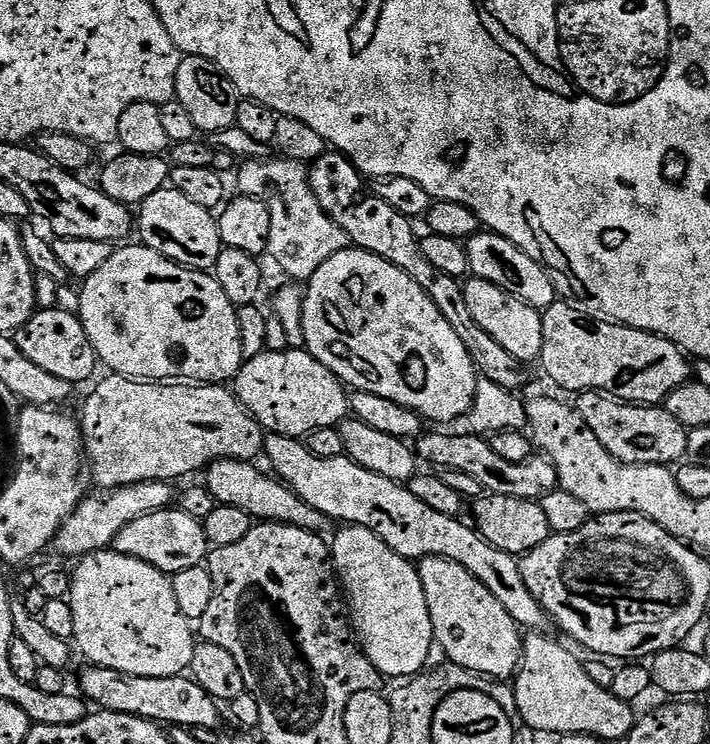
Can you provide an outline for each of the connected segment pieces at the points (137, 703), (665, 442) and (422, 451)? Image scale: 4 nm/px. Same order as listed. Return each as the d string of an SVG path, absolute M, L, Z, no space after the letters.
M94 664L81 670L80 688L83 699L105 712L140 716L161 726L220 728L221 705L188 674L170 678L142 678L138 674L122 674L122 670L110 670Z
M595 390L579 393L575 397L574 407L594 430L598 442L610 450L614 458L624 464L666 464L675 465L688 455L689 429L683 428L663 406L645 406L621 402L605 393Z
M436 430L440 432L421 431L420 435L415 437L414 451L421 461L433 464L433 469L449 472L458 470L462 474L470 474L470 478L478 478L478 482L483 486L485 493L493 496L509 496L510 498L522 498L523 500L539 501L540 497L546 492L553 492L558 486L556 479L556 468L547 456L543 454L534 454L526 462L506 462L498 454L494 454L491 443L483 435L467 434L468 436L451 436L448 430Z

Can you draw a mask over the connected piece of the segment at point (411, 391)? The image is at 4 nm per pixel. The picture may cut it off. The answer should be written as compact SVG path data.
M355 246L346 247L338 254L331 256L326 262L322 262L322 266L318 266L312 279L307 281L304 292L304 348L315 360L322 362L322 366L326 366L334 375L344 381L349 389L390 398L390 402L398 402L402 406L414 410L425 421L437 420L440 423L437 425L440 426L448 426L451 420L456 420L459 416L467 417L475 401L478 381L476 364L470 358L462 338L458 338L458 334L454 334L454 326L450 326L450 322L446 322L446 318L442 318L438 306L434 306L434 302L426 294L426 290L422 290L422 286L418 286L418 282L414 282L414 278L410 278L410 274L406 274L398 266Z

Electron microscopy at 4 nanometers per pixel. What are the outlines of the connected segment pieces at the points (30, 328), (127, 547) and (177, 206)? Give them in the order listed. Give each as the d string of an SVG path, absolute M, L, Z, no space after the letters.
M58 308L39 309L14 334L18 350L34 362L34 366L41 367L54 378L62 378L62 382L73 386L79 386L83 380L88 380L98 369L96 351L86 334L86 326L80 320L79 315L67 313Z
M169 506L158 512L148 512L134 519L134 522L130 522L118 534L114 548L115 551L130 558L138 558L165 574L190 570L190 566L204 564L210 551L203 523L190 518L190 514L180 511L176 506Z
M171 186L158 190L158 194L150 194L150 198L139 204L138 236L144 247L181 264L183 268L197 270L215 269L222 247L219 219L209 209L190 202L186 194Z

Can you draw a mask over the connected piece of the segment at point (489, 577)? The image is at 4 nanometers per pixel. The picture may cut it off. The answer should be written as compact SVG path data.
M267 433L263 455L268 456L272 463L271 471L307 504L314 506L314 510L326 514L329 521L341 520L341 525L370 530L378 534L390 550L413 562L426 556L441 556L450 562L458 562L458 566L470 570L470 574L474 574L474 578L478 578L478 582L482 582L482 586L486 586L486 590L506 606L510 618L514 618L521 629L547 629L544 627L550 624L550 617L536 601L536 596L526 590L519 559L486 542L471 523L463 524L463 519L430 510L430 506L426 506L426 502L418 502L403 483L382 478L382 474L374 474L358 466L345 455L318 458L318 454L310 454L307 443L294 436Z

